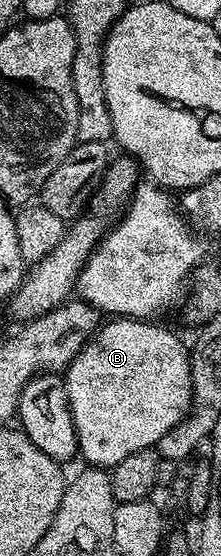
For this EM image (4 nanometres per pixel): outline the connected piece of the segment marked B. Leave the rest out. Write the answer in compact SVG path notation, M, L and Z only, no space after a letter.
M114 317L63 371L77 449L90 467L112 468L131 452L156 447L159 436L171 432L189 413L193 399L190 351L179 335L157 324Z

